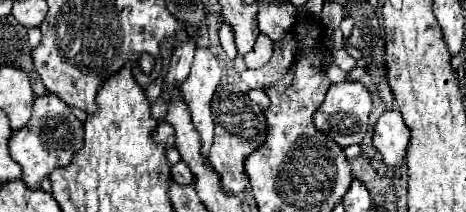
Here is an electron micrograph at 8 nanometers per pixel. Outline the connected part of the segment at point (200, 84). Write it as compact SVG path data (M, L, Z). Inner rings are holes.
M196 48L196 56L194 56L194 62L192 62L190 76L180 86L184 102L186 102L186 106L192 114L192 122L194 122L196 130L202 136L202 154L204 156L208 154L208 146L212 144L212 134L214 134L214 122L212 122L212 114L210 114L210 100L212 100L212 96L214 96L214 92L220 84L220 74L222 74L220 64L214 58L214 54L208 48Z

